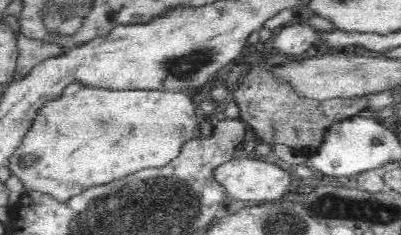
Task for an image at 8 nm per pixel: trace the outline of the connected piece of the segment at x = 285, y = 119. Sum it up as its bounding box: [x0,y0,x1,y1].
[233,52,372,150]

